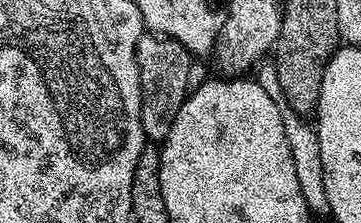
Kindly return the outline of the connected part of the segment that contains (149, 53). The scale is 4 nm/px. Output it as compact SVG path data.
M142 35L137 44L137 62L139 63L139 83L141 84L141 106L139 119L145 132L146 142L164 143L171 135L171 123L179 115L185 98L191 92L189 85L189 61L191 55L183 43L162 39L157 35Z

